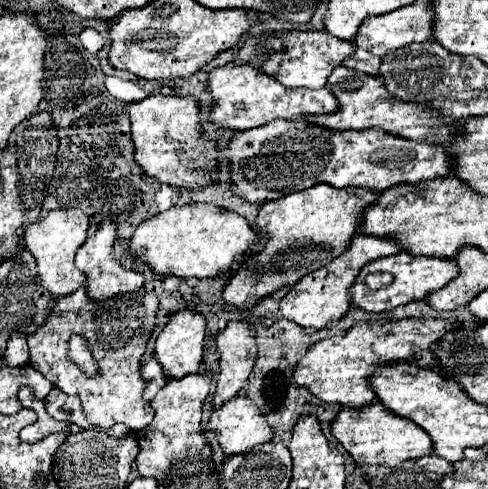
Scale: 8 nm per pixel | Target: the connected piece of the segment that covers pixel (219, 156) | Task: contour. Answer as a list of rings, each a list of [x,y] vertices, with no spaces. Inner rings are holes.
[[[148,95],[142,101],[124,103],[122,111],[130,117],[134,161],[150,177],[176,187],[206,187],[212,181],[226,179],[226,155],[216,149],[216,143],[200,131],[198,103],[194,97]]]

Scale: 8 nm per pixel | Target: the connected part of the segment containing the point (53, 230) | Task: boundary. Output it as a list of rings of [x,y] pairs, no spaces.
[[[54,209],[44,219],[32,223],[24,231],[24,237],[22,237],[24,239],[24,249],[34,255],[34,259],[38,263],[40,283],[44,287],[48,287],[50,293],[54,293],[54,295],[70,295],[72,291],[82,287],[84,273],[80,273],[76,269],[74,255],[76,255],[78,247],[86,241],[88,227],[90,227],[88,225],[88,217],[82,211]]]

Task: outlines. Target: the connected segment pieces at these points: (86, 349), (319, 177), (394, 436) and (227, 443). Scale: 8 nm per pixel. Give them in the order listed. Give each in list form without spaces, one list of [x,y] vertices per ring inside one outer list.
[[[72,335],[68,341],[68,357],[86,373],[86,375],[96,375],[98,373],[98,363],[92,357],[90,345],[86,339],[82,339],[80,335]]]
[[[274,119],[262,127],[246,129],[246,131],[234,131],[232,139],[226,145],[230,153],[230,189],[238,197],[242,197],[248,203],[266,203],[276,201],[284,195],[304,191],[308,187],[314,187],[318,183],[330,183],[334,187],[366,187],[372,191],[384,191],[388,187],[394,187],[396,183],[420,183],[436,177],[448,175],[448,159],[444,159],[444,151],[440,151],[440,145],[430,143],[412,143],[402,137],[388,135],[380,129],[366,129],[366,131],[332,131],[318,125],[308,125],[304,119],[300,121],[286,121],[286,119]]]
[[[370,403],[356,409],[342,409],[332,421],[332,435],[352,455],[358,465],[386,465],[394,467],[408,459],[418,459],[432,453],[428,435],[408,419],[400,419],[386,411],[380,403]]]
[[[238,397],[216,409],[208,421],[214,427],[220,449],[226,457],[250,451],[272,439],[272,431],[250,399]]]

